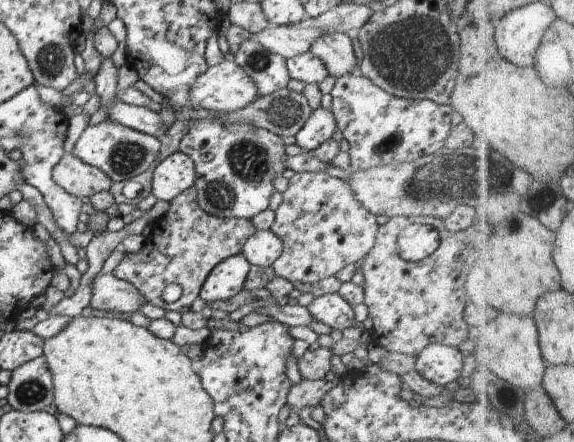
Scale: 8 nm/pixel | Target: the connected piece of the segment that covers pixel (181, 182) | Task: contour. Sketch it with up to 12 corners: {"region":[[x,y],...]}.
{"region":[[174,152],[155,168],[151,194],[171,202],[194,185],[195,165]]}

